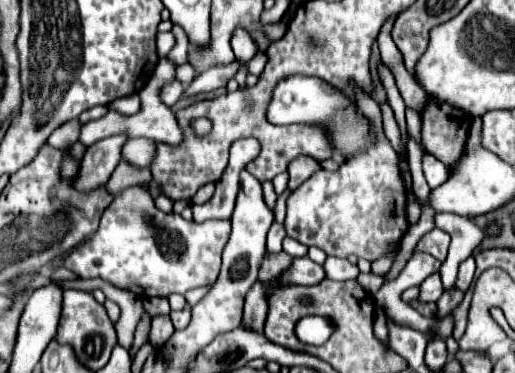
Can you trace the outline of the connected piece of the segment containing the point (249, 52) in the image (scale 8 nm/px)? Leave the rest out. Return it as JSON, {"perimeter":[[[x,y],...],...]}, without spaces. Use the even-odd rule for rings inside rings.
{"perimeter":[[[236,27],[236,31],[232,33],[232,49],[236,53],[236,59],[240,61],[250,61],[256,55],[256,47],[250,35],[242,31],[242,27]]]}

